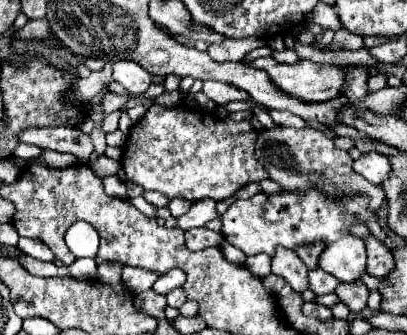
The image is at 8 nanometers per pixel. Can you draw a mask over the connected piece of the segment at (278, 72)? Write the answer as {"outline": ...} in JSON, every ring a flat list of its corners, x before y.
{"outline":[[257,58,249,66,265,70,269,80,285,94,301,102,325,102,337,98,337,84,341,84,341,68,317,68,311,60,299,64,279,64,275,58]]}

